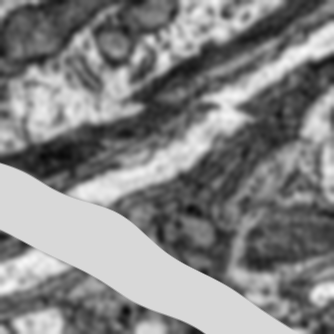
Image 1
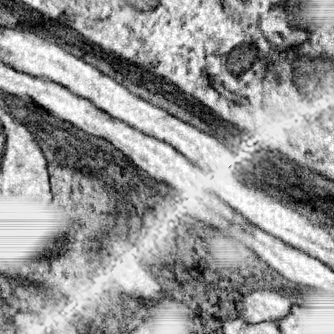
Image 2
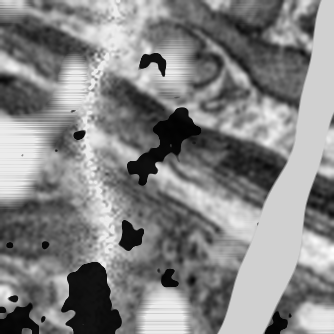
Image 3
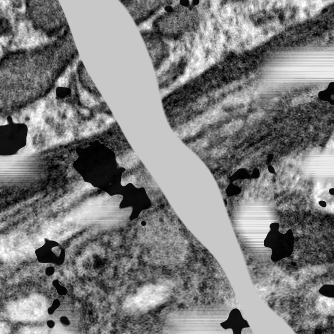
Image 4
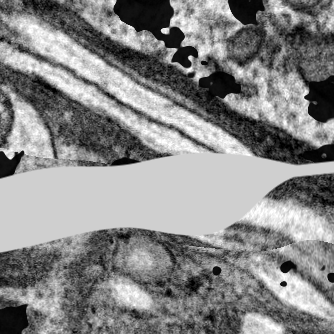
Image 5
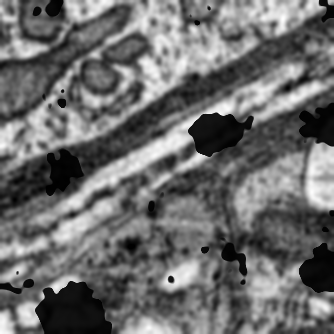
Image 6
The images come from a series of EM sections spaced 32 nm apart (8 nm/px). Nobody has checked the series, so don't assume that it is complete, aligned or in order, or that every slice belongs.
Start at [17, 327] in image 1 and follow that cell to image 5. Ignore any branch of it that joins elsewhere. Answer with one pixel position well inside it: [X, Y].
[259, 327]

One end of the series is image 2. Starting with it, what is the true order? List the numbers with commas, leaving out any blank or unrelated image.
2, 5, 6, 4, 3, 1

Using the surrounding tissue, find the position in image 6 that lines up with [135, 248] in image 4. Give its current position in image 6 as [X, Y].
[164, 229]

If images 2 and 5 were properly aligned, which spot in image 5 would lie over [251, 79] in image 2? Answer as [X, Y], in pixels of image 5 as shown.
[258, 66]

